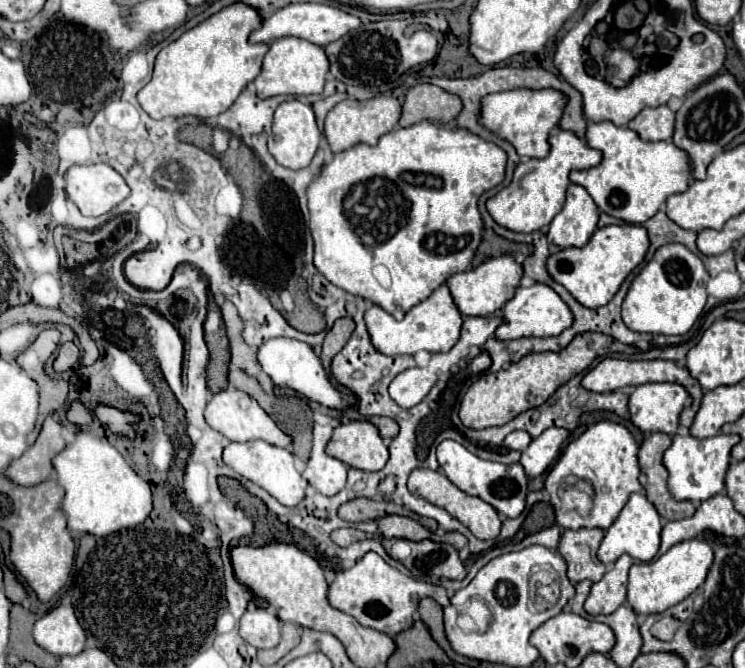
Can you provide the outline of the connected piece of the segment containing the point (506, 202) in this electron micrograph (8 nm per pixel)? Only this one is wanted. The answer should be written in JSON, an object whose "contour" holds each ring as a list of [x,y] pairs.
{"contour":[[[565,129],[555,131],[559,133],[551,133],[549,137],[551,153],[545,159],[529,159],[525,163],[519,163],[511,185],[501,189],[495,197],[487,201],[487,209],[499,225],[523,233],[545,229],[565,203],[565,191],[569,187],[571,169],[587,169],[601,163],[601,153],[591,149],[585,143],[585,139],[577,137],[573,131]]]}

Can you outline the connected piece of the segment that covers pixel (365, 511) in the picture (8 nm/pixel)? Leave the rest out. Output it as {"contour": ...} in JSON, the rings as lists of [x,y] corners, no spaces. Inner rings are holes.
{"contour":[[[365,497],[347,501],[339,507],[339,517],[345,521],[351,521],[351,523],[379,519],[379,517],[385,517],[391,513],[409,515],[409,511],[405,507],[399,507],[393,501],[375,501],[375,499],[365,499]]]}

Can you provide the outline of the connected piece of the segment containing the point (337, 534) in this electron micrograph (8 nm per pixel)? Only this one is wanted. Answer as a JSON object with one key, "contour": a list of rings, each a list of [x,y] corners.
{"contour":[[[335,529],[333,533],[331,533],[331,539],[339,545],[339,547],[347,547],[347,545],[351,545],[351,543],[357,543],[357,541],[361,541],[361,531],[357,531],[357,529]]]}

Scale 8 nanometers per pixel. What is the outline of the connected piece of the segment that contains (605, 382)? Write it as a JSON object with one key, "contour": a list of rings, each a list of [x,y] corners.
{"contour":[[[603,359],[595,369],[591,369],[585,377],[583,377],[583,387],[587,391],[595,391],[595,393],[605,393],[605,391],[617,391],[621,387],[627,387],[627,385],[643,385],[643,383],[663,383],[663,381],[671,381],[671,383],[679,383],[683,387],[687,387],[693,403],[691,407],[687,407],[683,413],[681,413],[681,419],[679,423],[689,429],[697,411],[699,411],[699,405],[701,405],[701,397],[703,397],[703,391],[701,391],[701,385],[691,377],[689,369],[687,367],[679,367],[677,363],[673,361],[661,361],[661,359],[655,359],[655,361],[625,361],[625,359]]]}

